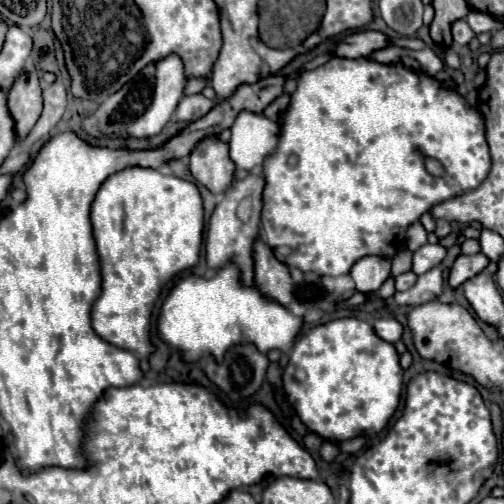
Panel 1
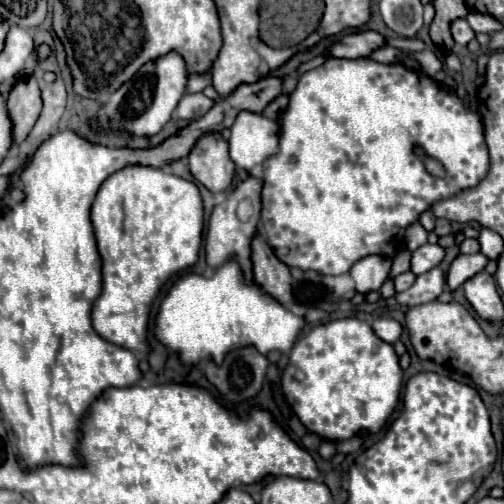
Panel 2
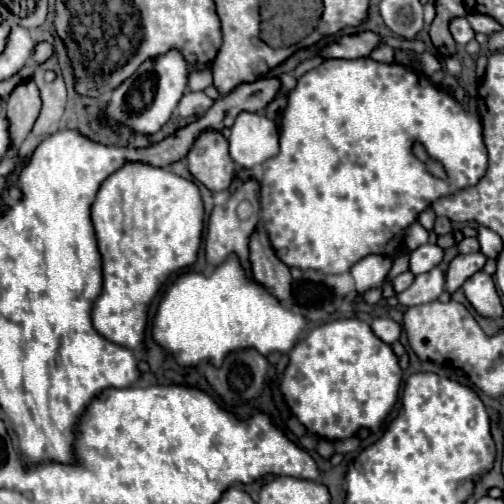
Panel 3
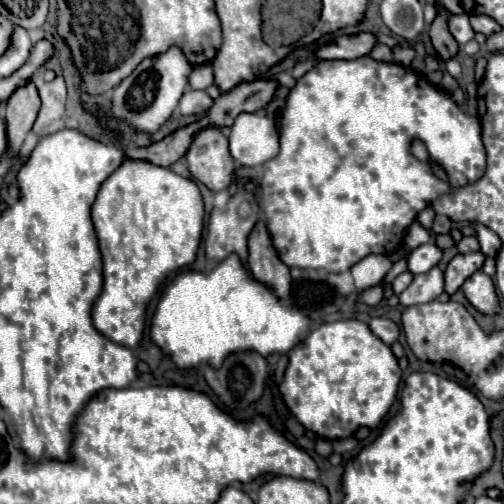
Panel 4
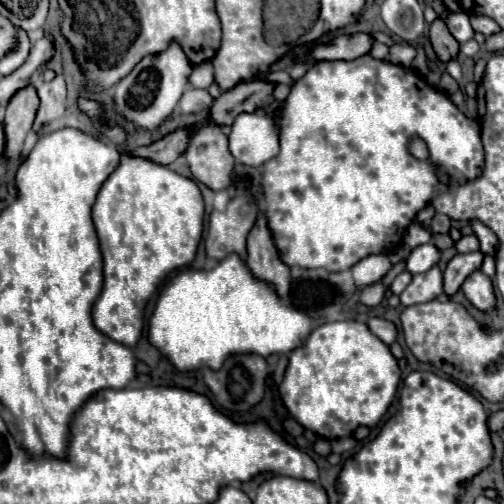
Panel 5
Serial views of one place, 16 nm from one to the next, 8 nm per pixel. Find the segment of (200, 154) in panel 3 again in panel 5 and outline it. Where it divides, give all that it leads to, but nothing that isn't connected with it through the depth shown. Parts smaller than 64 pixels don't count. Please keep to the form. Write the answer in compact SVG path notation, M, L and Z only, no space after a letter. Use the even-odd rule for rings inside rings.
M204 124L196 128L184 156L192 176L210 190L218 192L230 184L234 158L228 152L228 138L220 126Z

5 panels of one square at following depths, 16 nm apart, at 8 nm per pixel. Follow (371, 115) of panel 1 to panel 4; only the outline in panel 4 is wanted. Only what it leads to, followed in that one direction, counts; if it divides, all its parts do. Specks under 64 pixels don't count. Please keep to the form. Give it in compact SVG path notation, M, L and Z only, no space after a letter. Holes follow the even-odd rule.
M362 56L356 60L324 60L316 68L308 70L302 78L298 78L296 86L290 90L286 108L280 116L280 152L278 156L266 160L262 164L262 182L260 182L260 216L266 224L266 230L270 234L270 240L276 250L284 250L282 262L288 266L298 266L298 268L322 268L330 274L340 274L350 270L358 260L362 260L368 254L394 254L402 244L404 244L404 232L406 228L416 220L418 212L422 212L430 202L434 202L438 196L448 194L456 188L474 184L478 178L482 178L486 170L486 150L482 144L482 126L478 116L466 114L446 90L438 90L434 84L426 80L424 74L410 70L400 64L386 64L386 62L376 62L370 56ZM412 140L422 140L430 158L440 162L446 172L446 180L436 178L426 162L420 162L416 156L410 152Z

